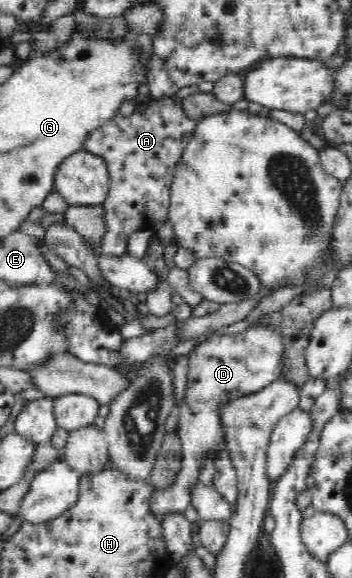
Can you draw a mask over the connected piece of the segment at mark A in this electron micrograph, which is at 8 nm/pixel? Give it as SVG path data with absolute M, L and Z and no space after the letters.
M180 96L158 102L146 99L143 103L150 105L130 116L118 112L86 135L81 144L81 152L101 157L108 168L110 191L103 205L109 227L105 244L99 252L109 256L127 254L128 242L133 234L147 232L170 217L170 190L174 174L198 124L185 114Z

